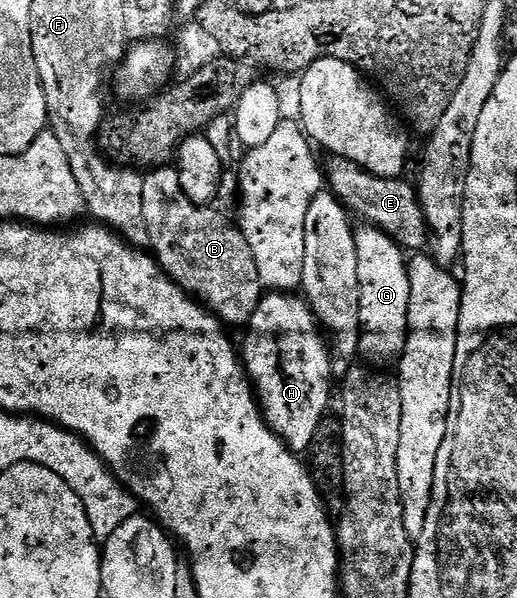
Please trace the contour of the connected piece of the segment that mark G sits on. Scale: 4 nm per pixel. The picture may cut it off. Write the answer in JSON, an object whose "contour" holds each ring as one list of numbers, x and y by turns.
{"contour":[[371,225,355,228,358,257,358,285,361,291,359,307,359,356,376,367,397,362,408,340,410,309,410,277,405,248,385,231]]}

